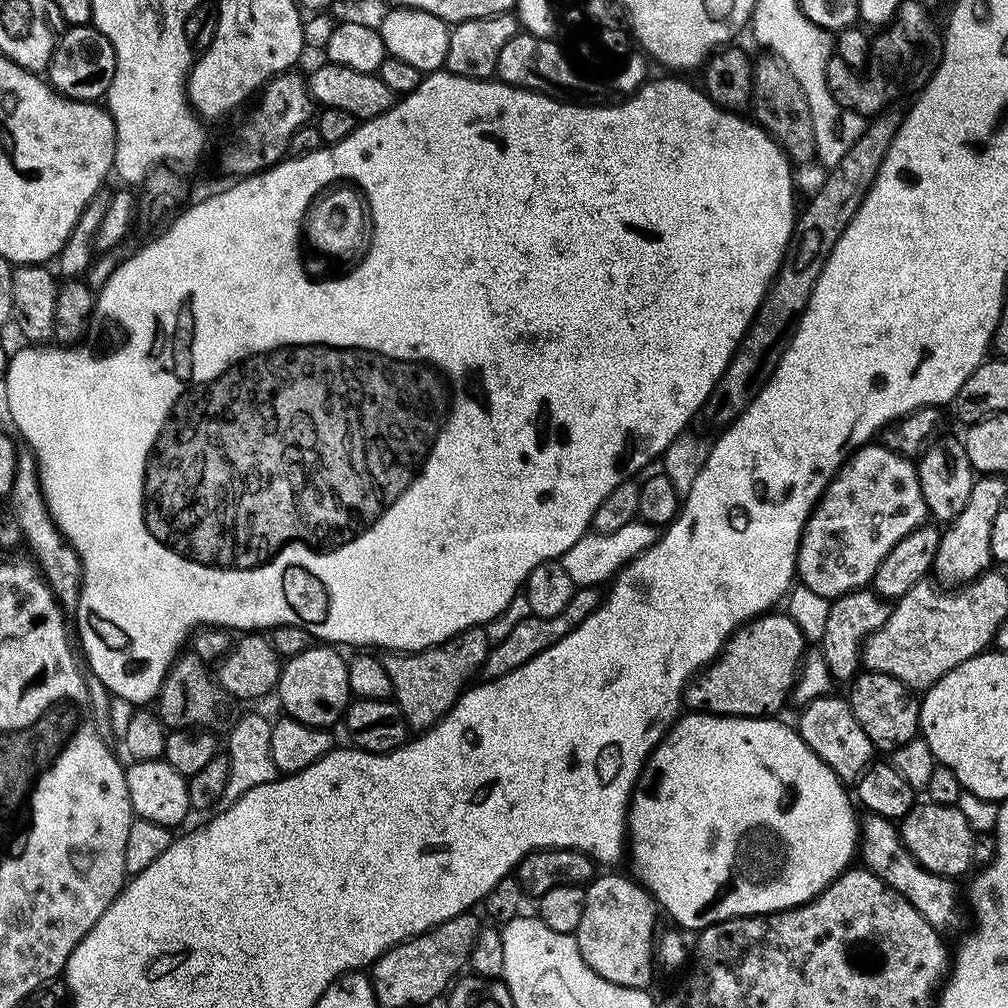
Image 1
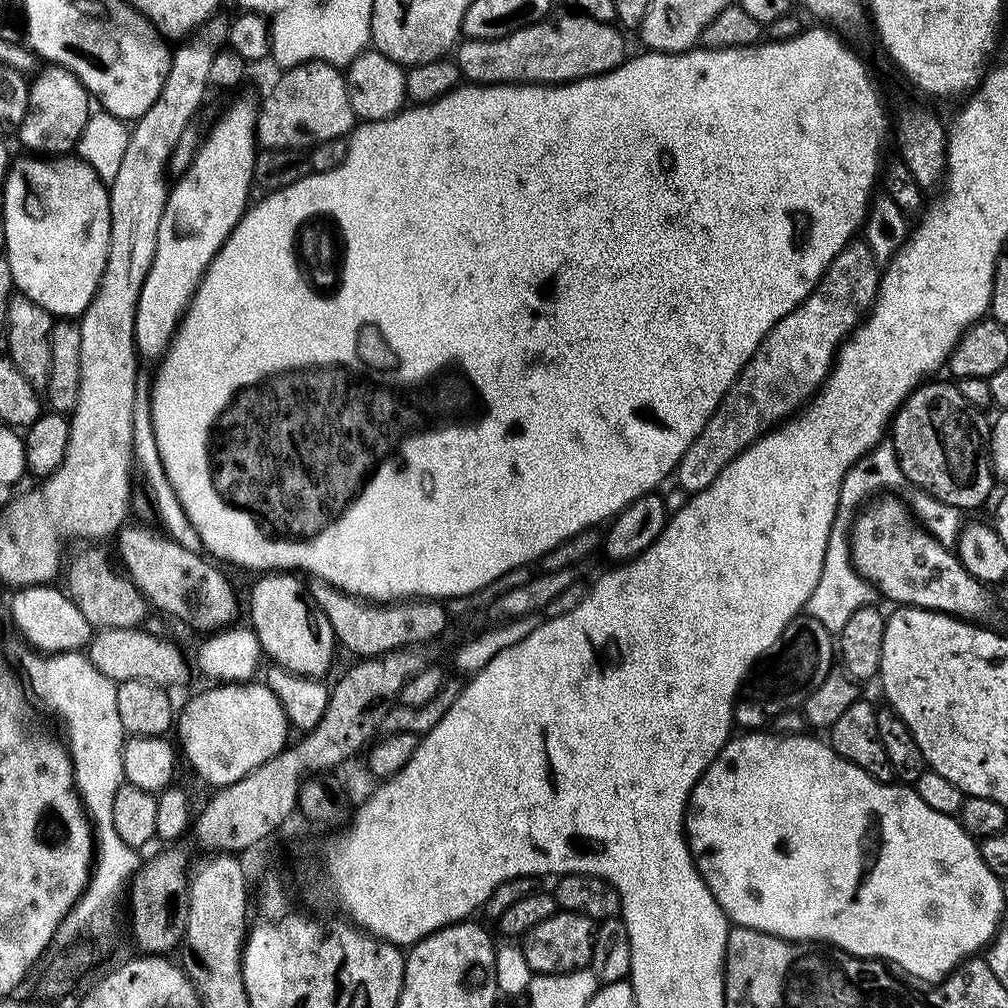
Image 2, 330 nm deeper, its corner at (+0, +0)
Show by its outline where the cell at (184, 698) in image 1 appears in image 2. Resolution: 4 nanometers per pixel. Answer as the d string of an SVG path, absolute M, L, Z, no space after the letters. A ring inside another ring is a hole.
M88 546L85 552L80 552L72 560L72 565L67 565L66 576L68 572L68 588L66 595L72 601L72 605L80 611L80 616L86 618L86 622L92 625L93 629L102 628L134 628L143 625L144 615L150 612L150 605L144 599L143 594L134 586L134 582L123 571L112 569L112 560L104 552L99 552L96 546Z

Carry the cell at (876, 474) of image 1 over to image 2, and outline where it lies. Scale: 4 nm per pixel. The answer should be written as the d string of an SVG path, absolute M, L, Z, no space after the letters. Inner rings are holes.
M881 494L871 502L863 505L857 511L856 518L852 522L852 530L850 533L850 543L852 546L852 564L858 570L858 574L863 578L863 580L868 581L872 585L873 589L877 593L880 592L888 600L893 600L893 605L896 606L911 606L913 608L928 608L931 612L947 612L949 616L955 616L959 619L966 620L969 622L975 622L980 626L988 626L993 622L992 620L992 611L995 608L998 608L998 596L995 591L989 585L983 584L978 578L974 578L974 574L970 574L966 570L966 566L962 566L962 562L958 559L955 554L955 551L949 545L938 542L934 539L929 532L925 532L923 527L918 526L918 521L909 505L904 504L899 500L899 495L896 494Z

